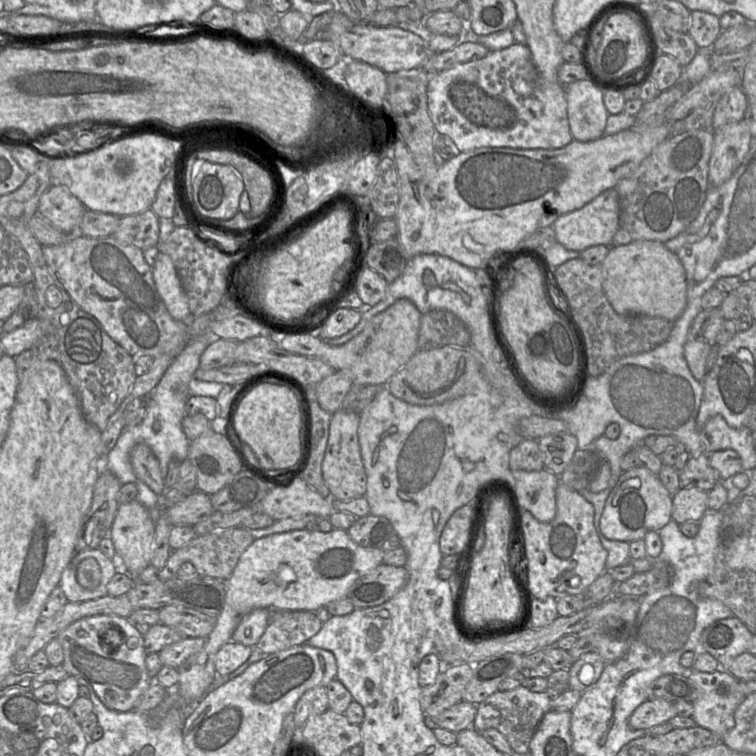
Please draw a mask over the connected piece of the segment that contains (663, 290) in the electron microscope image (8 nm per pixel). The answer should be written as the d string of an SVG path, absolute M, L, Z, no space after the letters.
M634 241L612 246L600 264L604 272L603 293L614 311L620 315L644 315L674 322L686 306L686 274L680 259L658 241Z

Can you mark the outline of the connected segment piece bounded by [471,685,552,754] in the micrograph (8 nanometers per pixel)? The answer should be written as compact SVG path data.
M524 686L509 691L497 691L477 705L477 713L471 726L477 732L497 729L517 754L529 752L530 741L543 716L550 710L551 698L546 692L532 692Z

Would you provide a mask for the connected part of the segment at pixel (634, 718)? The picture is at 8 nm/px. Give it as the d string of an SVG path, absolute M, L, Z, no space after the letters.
M664 699L646 700L634 710L628 724L633 729L647 729L665 723L677 715L674 703Z

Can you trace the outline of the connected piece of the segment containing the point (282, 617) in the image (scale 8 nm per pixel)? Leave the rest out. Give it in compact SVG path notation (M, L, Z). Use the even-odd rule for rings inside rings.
M272 611L271 621L253 648L267 655L306 644L319 632L324 615L310 611Z

